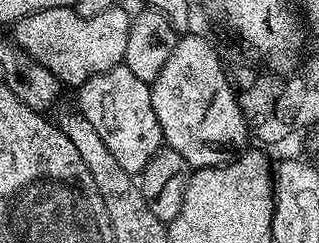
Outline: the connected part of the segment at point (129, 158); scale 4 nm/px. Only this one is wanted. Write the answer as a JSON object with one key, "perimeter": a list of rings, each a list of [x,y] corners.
{"perimeter":[[[124,65],[93,75],[80,84],[81,107],[97,118],[105,143],[115,153],[119,165],[130,173],[140,173],[152,162],[163,147],[163,134],[157,110],[153,104],[153,88]]]}

